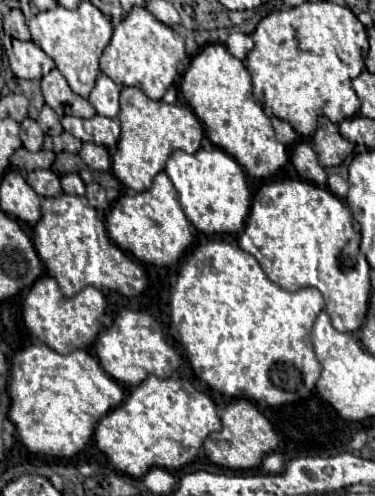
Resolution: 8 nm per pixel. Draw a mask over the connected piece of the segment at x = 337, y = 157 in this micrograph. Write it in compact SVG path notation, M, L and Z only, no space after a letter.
M325 116L319 118L317 132L313 136L311 146L313 146L313 150L317 150L319 162L325 168L339 166L349 154L353 154L353 144L349 140L345 140L339 134L337 126L333 122L329 122Z

